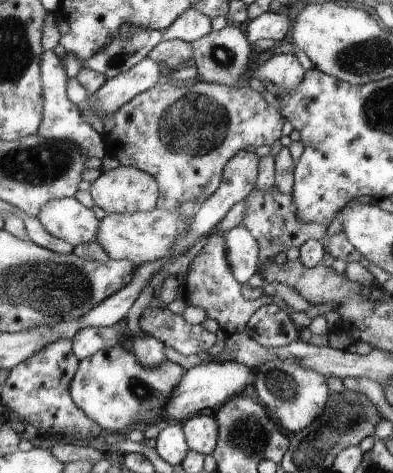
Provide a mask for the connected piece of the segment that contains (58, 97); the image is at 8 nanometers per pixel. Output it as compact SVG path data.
M53 50L45 51L41 56L41 85L44 89L44 118L42 119L38 136L46 139L70 139L79 144L82 152L88 157L102 158L106 154L103 136L80 114L79 105L74 104L67 95L69 79L64 59L57 56Z

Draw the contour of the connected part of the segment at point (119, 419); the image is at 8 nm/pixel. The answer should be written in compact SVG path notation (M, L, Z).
M116 345L80 360L73 382L69 384L69 392L78 408L97 421L105 433L122 436L134 428L134 424L142 428L168 423L163 420L163 412L171 392L180 384L184 374L185 369L180 364L168 359L158 366L147 367L132 351Z

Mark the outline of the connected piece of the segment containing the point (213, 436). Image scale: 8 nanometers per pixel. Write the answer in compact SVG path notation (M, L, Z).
M213 413L195 414L182 423L182 428L190 451L206 456L216 450L220 429Z

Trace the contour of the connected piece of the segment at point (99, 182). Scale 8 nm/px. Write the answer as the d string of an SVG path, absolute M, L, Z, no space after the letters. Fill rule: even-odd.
M117 164L111 171L103 171L89 188L90 196L96 206L99 206L107 214L129 215L137 212L151 211L156 208L160 185L157 179L150 173L141 169Z

